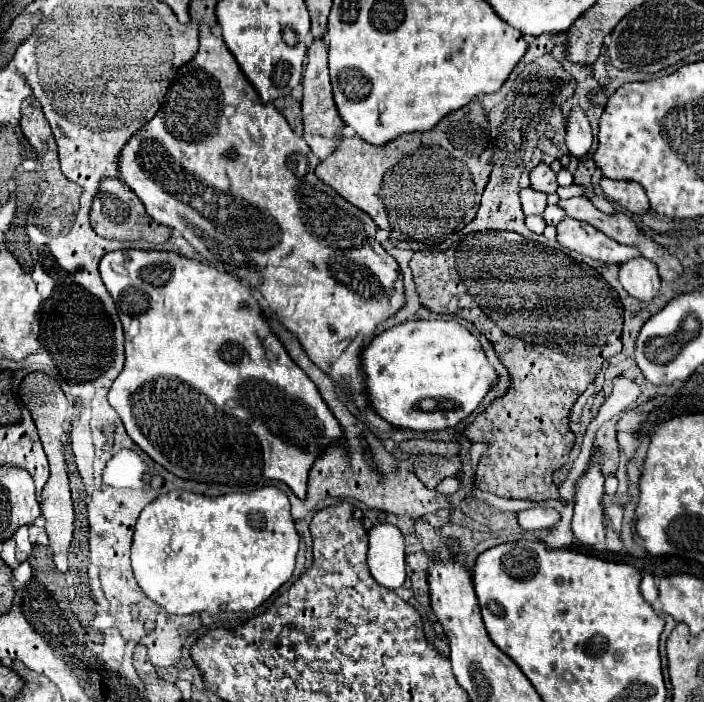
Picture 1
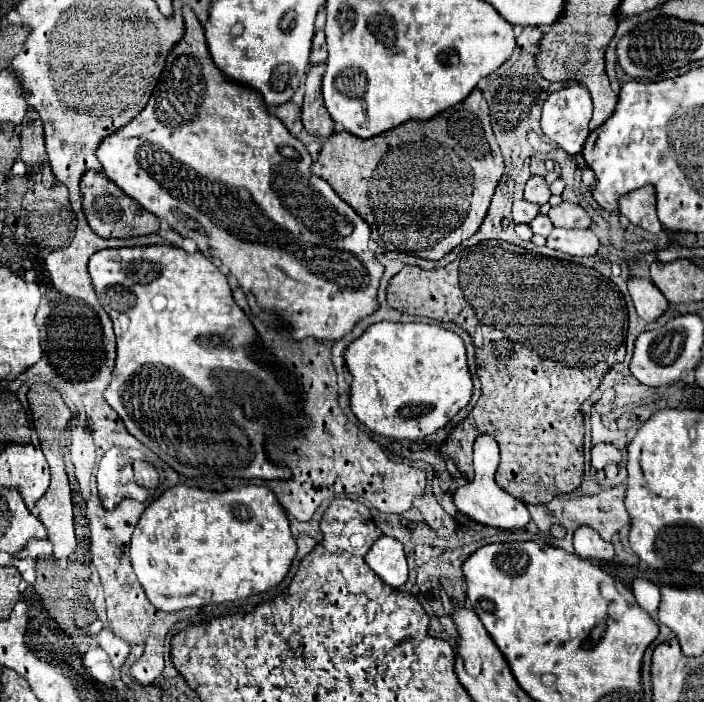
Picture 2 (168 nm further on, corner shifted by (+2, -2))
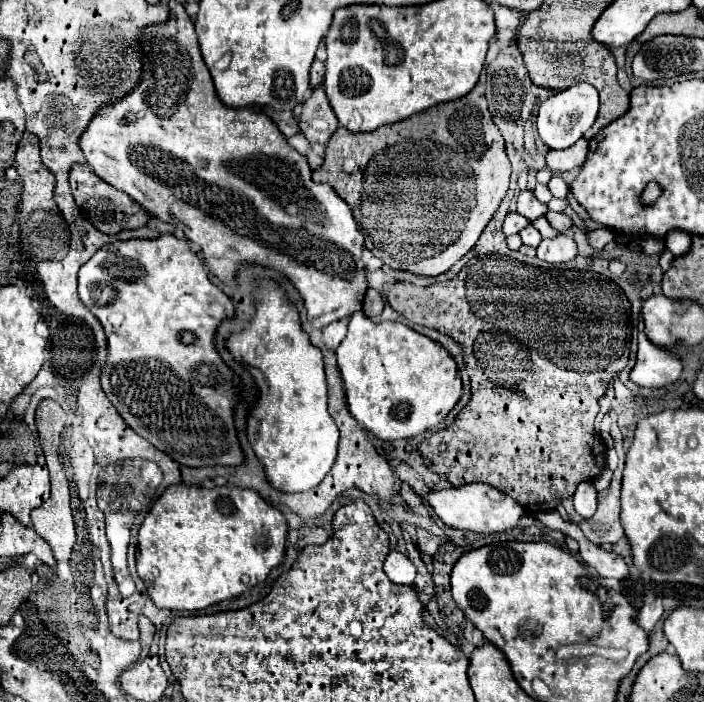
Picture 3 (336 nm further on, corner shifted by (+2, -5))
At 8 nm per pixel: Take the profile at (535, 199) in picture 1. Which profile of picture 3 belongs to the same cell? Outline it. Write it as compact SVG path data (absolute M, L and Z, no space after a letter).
M510 212L510 214L506 216L504 224L502 224L502 230L504 230L506 236L510 236L510 234L518 234L518 232L528 224L528 222L530 222L530 220L526 220L522 214Z

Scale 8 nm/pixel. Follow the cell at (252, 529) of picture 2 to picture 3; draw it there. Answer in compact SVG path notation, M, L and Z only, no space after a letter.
M174 484L154 502L138 530L136 568L146 584L148 596L158 608L194 612L236 598L256 586L256 582L264 582L270 570L284 562L286 534L288 524L282 512L264 502L256 490Z

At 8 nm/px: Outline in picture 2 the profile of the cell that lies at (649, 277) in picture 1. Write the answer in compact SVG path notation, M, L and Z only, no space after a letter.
M634 277L628 281L628 291L634 299L634 305L636 305L636 311L638 315L646 321L646 323L652 323L656 321L666 309L668 309L668 301L666 297L660 293L660 289L648 281L648 279L640 279L640 277Z

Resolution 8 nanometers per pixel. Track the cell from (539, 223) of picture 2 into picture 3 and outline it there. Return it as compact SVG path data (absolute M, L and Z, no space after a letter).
M528 224L522 232L520 232L520 238L522 238L522 242L524 244L528 244L528 246L538 246L540 244L540 240L542 240L542 236L540 236L540 232L532 226L532 224Z

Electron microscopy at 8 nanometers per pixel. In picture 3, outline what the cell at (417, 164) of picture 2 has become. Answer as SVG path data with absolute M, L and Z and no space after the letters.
M480 78L480 82L476 84L476 88L466 94L460 100L454 102L446 102L442 106L432 106L430 110L410 116L402 122L396 122L394 126L382 126L382 130L374 130L370 134L350 134L348 130L336 130L326 146L326 156L324 162L318 170L312 172L314 182L326 182L330 184L336 194L352 208L354 220L358 222L358 228L364 232L366 236L366 248L372 250L374 256L382 258L390 268L394 270L408 270L414 274L422 274L422 276L438 276L444 274L448 268L452 268L480 238L482 230L486 228L486 224L490 222L490 218L494 216L494 212L498 210L502 198L508 192L508 180L510 180L510 160L506 156L504 150L504 138L502 134L496 130L488 106L486 106L486 98L484 98L484 78Z

